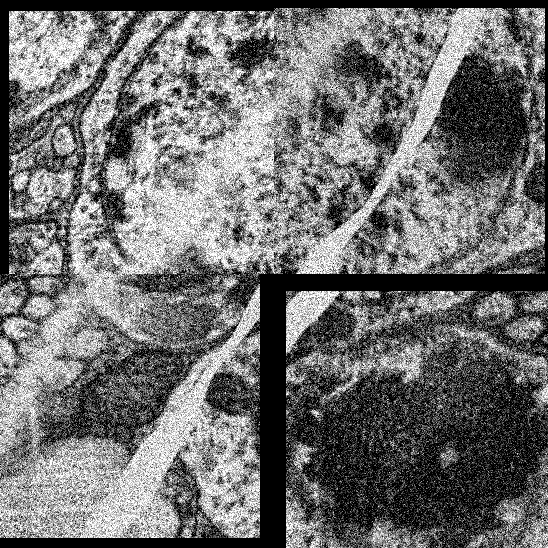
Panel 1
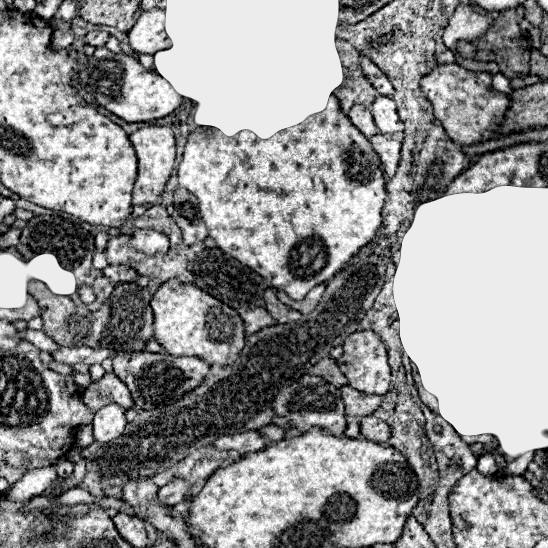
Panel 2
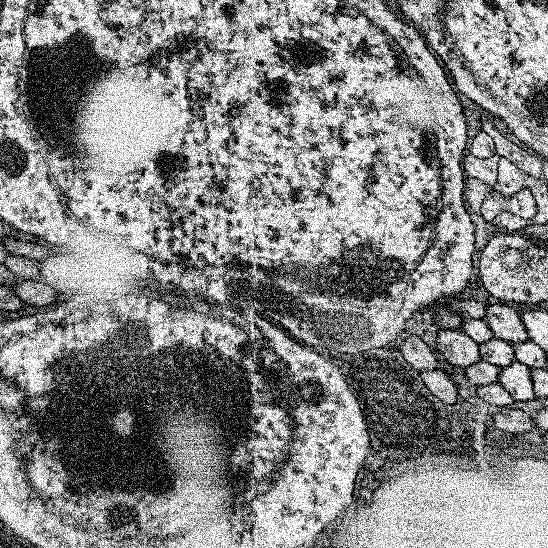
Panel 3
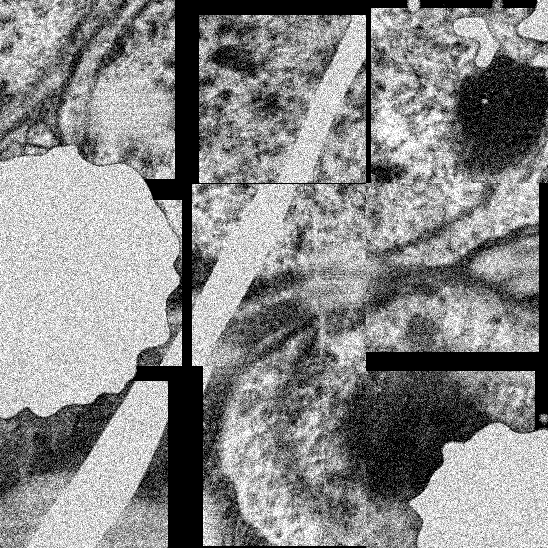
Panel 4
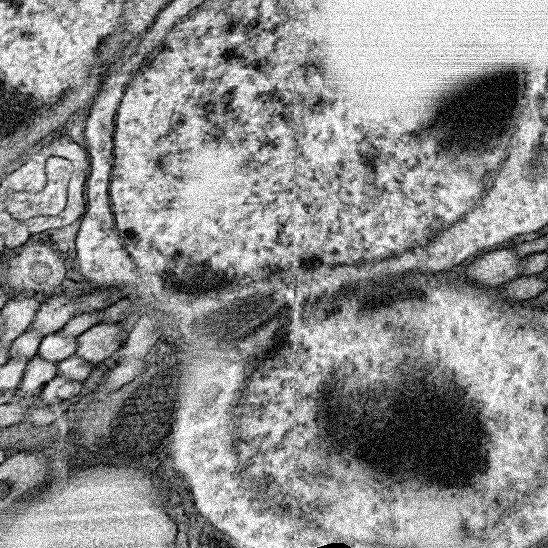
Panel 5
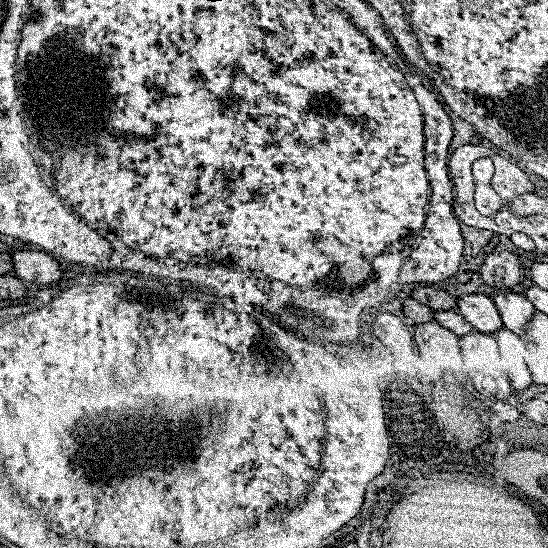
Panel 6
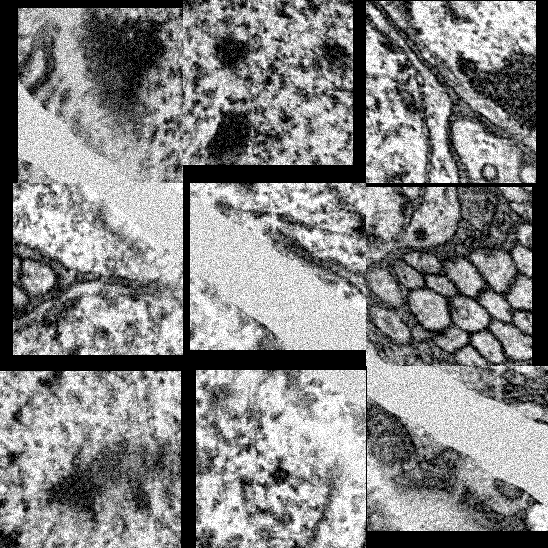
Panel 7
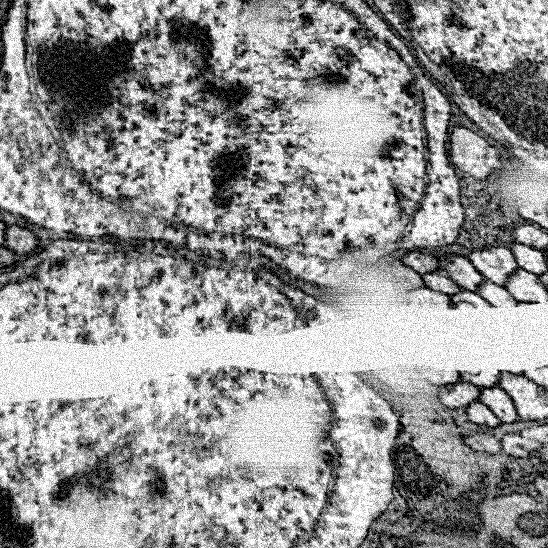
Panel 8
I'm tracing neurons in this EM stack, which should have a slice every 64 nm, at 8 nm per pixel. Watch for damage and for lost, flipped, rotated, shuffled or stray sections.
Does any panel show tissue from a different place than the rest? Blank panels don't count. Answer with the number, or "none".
2

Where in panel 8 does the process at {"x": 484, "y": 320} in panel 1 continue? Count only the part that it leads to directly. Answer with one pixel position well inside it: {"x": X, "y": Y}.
{"x": 23, "y": 241}

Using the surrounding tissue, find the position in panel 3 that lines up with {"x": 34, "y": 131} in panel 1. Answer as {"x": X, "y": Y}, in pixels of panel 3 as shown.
{"x": 515, "y": 135}

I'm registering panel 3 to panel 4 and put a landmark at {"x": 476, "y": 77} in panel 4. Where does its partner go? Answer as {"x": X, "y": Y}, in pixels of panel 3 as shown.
{"x": 99, "y": 57}

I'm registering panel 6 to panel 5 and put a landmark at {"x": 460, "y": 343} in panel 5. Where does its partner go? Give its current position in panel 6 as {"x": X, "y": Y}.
{"x": 79, "y": 345}

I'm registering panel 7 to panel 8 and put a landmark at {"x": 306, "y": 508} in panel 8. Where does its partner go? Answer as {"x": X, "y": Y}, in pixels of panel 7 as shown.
{"x": 308, "y": 520}

